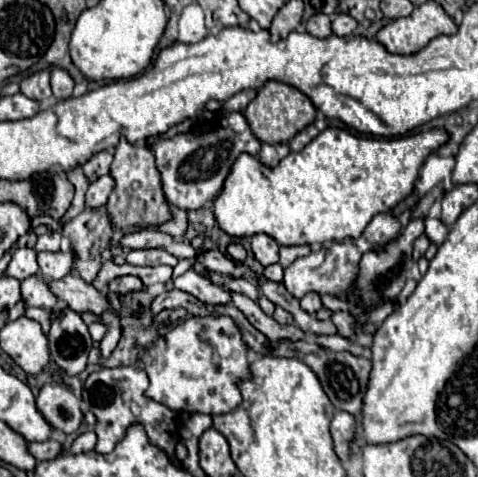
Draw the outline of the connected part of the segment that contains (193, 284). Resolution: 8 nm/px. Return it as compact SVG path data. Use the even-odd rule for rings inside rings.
M188 270L186 274L174 278L174 288L188 292L206 304L228 304L230 302L230 294L224 288L212 284L208 278L204 278L196 270Z

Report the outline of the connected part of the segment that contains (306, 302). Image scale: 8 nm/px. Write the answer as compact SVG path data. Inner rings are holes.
M308 292L308 294L300 300L300 306L302 306L308 314L316 314L316 312L322 308L320 294L316 294L316 292Z

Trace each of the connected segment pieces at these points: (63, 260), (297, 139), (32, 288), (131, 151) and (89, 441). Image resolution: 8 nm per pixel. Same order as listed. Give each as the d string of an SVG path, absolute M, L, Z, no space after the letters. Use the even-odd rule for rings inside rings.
M38 252L38 266L40 274L46 280L60 280L62 276L70 274L74 268L76 254L68 252Z
M310 124L310 126L306 126L304 130L300 130L294 138L292 138L292 142L290 142L290 148L292 148L292 152L300 152L314 136L318 134L318 128L314 126L314 124Z
M40 274L22 280L22 298L26 300L26 306L56 308L58 304L58 298L52 294L48 282Z
M122 136L114 148L114 162L112 162L110 174L116 180L116 188L110 194L110 200L106 206L108 206L108 214L110 214L116 228L128 232L128 230L140 230L142 222L148 226L158 226L160 222L170 220L168 202L162 196L160 176L154 166L154 154L148 146L130 144Z
M92 430L80 434L70 448L70 454L82 454L82 452L90 452L96 446L96 434Z

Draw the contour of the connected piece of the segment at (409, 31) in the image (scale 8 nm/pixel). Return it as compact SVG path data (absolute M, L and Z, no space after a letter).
M436 2L418 6L408 18L396 18L378 30L376 40L390 54L416 54L440 34L456 34L458 26Z

